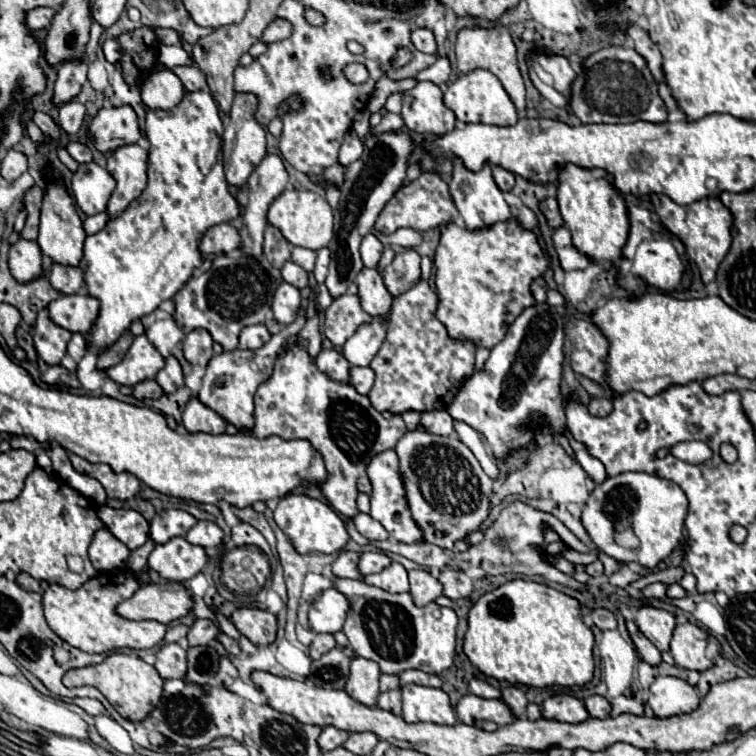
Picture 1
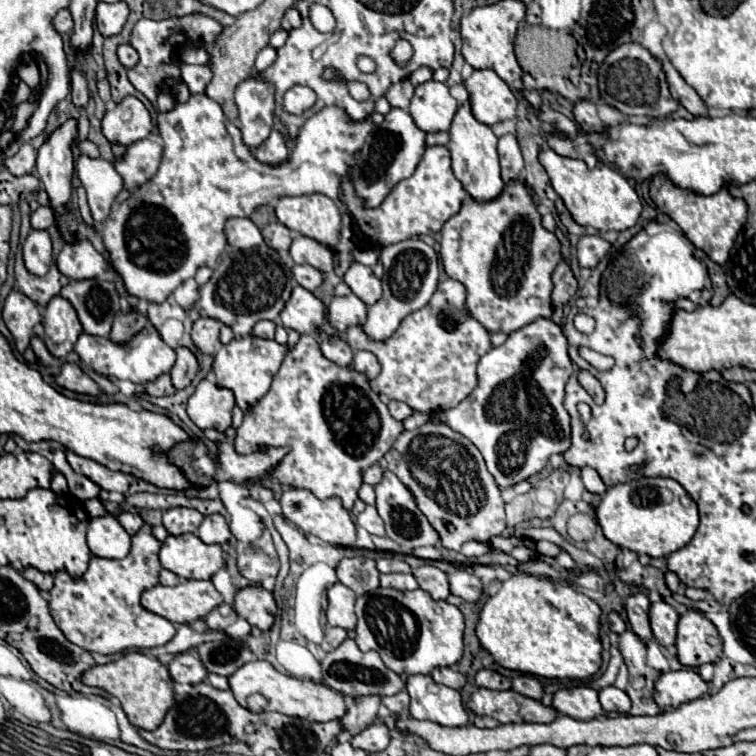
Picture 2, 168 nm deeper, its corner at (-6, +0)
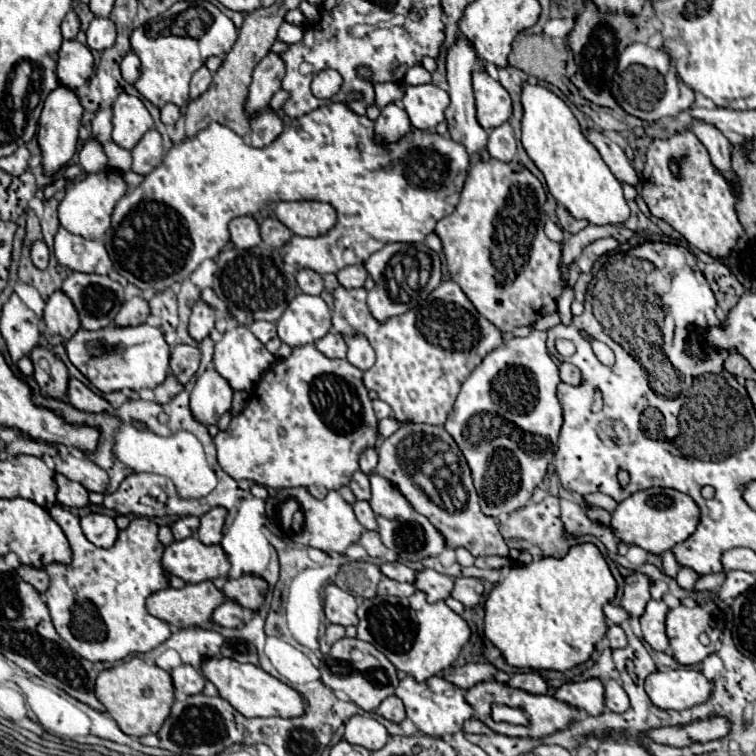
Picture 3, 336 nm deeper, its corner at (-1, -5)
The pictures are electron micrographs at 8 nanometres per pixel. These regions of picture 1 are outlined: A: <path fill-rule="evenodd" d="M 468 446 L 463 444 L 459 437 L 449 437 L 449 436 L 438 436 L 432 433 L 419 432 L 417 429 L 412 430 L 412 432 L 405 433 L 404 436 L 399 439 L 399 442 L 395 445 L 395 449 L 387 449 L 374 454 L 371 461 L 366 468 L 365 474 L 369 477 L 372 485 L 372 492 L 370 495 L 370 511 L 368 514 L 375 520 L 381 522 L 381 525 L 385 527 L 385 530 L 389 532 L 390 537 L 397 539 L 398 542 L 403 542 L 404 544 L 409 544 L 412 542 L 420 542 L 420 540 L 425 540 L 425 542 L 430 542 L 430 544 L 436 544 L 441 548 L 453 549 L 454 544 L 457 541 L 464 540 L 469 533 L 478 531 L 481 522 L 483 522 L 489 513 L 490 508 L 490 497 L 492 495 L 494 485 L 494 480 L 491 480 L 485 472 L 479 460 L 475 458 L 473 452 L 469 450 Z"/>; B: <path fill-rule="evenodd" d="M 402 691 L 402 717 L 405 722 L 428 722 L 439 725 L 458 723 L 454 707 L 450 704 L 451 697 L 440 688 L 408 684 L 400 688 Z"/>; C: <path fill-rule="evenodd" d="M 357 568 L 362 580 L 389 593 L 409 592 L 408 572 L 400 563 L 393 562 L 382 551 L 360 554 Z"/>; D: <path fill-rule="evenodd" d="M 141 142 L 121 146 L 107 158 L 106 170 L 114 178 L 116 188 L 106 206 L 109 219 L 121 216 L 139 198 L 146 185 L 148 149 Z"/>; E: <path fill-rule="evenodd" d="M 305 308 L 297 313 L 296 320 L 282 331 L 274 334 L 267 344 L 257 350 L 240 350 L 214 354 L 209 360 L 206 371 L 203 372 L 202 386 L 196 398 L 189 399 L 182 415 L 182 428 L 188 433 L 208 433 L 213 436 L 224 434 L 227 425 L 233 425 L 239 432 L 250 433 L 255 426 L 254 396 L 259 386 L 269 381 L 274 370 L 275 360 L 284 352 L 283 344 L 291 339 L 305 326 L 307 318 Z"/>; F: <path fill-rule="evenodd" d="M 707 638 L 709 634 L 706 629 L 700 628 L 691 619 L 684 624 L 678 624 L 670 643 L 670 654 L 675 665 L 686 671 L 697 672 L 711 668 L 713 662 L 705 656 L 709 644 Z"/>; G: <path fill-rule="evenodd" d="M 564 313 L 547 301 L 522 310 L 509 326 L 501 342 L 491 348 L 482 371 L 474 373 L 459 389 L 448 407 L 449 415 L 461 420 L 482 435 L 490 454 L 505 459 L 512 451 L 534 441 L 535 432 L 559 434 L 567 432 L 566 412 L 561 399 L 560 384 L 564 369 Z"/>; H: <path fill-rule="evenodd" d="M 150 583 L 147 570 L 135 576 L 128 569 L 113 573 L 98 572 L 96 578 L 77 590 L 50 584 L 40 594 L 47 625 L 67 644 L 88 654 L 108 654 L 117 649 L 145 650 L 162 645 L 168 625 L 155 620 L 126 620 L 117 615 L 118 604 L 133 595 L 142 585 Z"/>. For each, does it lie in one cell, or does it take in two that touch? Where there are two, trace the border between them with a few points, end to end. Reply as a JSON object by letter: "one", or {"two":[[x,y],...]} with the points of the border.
{"A":{"two":[[395,449],[405,499],[422,539]]},"B":"one","C":{"two":[[391,560],[388,565],[379,571],[362,577]]},"D":"one","E":{"two":[[197,397],[202,404],[217,413],[228,424]]},"F":"one","G":"one","H":"one"}

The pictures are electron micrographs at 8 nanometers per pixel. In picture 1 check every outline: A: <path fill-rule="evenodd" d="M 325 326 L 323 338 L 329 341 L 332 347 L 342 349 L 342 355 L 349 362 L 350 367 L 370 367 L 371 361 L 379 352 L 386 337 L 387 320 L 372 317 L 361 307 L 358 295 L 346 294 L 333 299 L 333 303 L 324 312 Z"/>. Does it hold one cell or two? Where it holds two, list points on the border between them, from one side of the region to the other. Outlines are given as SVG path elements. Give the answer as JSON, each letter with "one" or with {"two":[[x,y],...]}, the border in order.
{"A":{"two":[[373,317],[370,322],[363,324],[341,348]]}}

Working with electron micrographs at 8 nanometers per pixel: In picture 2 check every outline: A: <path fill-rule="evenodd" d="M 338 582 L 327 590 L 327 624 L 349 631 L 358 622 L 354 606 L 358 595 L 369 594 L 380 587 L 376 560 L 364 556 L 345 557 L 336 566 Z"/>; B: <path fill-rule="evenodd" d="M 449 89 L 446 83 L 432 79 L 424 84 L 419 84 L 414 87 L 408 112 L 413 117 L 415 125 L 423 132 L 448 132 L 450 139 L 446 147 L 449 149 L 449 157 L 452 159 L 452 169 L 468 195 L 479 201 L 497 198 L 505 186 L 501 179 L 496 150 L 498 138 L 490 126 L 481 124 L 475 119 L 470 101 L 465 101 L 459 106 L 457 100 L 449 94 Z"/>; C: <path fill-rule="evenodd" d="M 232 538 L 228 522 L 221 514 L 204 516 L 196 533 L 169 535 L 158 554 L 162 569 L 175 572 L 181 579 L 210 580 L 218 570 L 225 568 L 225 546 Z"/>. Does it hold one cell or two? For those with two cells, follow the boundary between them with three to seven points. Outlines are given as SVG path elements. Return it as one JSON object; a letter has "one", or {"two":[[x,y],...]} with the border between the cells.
{"A":{"two":[[338,582],[340,581],[349,587],[357,595]]},"B":{"two":[[459,106],[450,121],[448,131]]},"C":{"two":[[195,535],[198,535],[206,543],[218,543],[224,546]]}}

